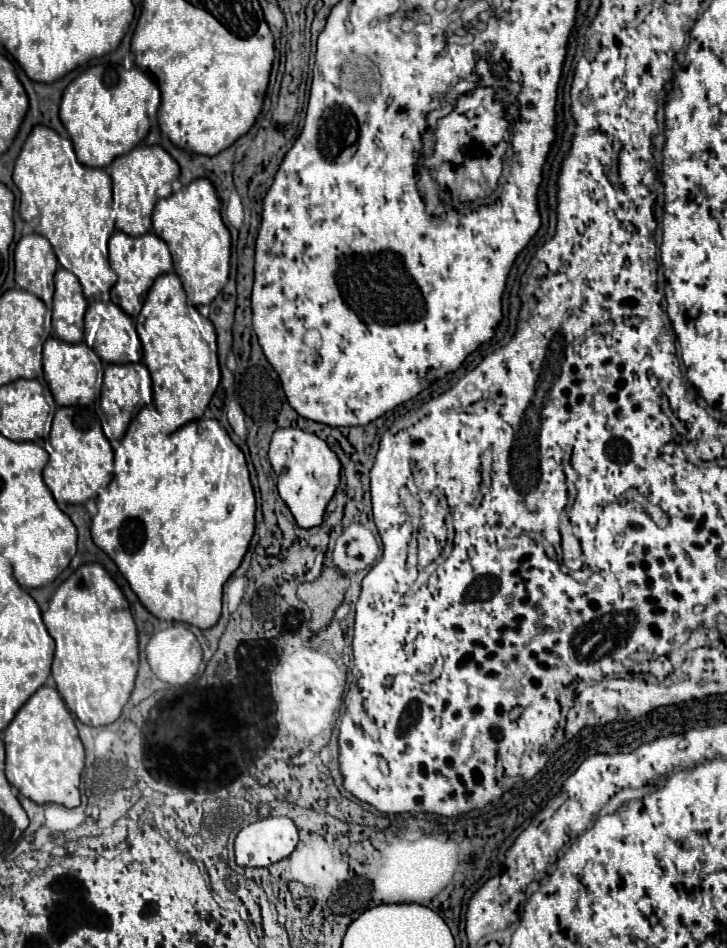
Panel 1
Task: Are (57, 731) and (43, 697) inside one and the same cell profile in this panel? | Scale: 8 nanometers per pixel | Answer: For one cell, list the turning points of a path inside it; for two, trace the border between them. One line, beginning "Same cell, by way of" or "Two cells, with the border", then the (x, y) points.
Same cell, by way of (49, 715)

